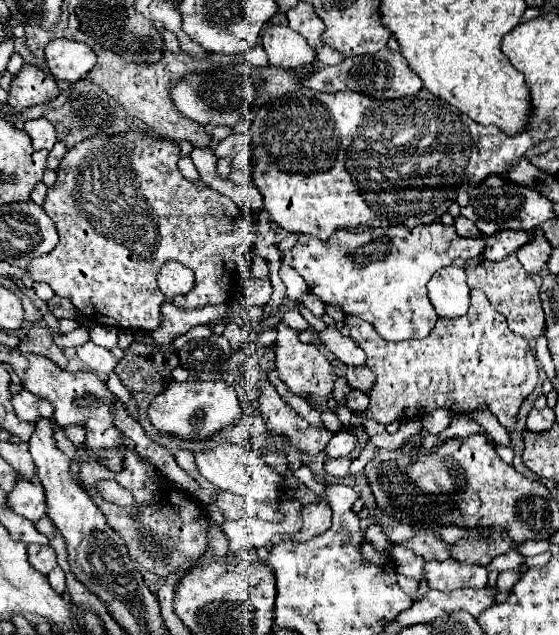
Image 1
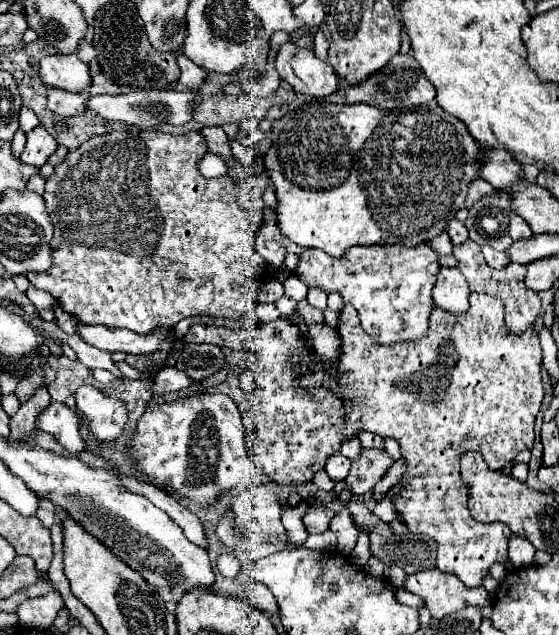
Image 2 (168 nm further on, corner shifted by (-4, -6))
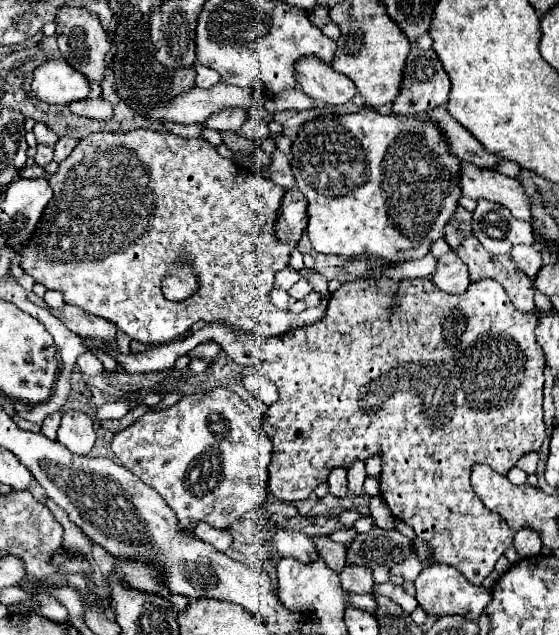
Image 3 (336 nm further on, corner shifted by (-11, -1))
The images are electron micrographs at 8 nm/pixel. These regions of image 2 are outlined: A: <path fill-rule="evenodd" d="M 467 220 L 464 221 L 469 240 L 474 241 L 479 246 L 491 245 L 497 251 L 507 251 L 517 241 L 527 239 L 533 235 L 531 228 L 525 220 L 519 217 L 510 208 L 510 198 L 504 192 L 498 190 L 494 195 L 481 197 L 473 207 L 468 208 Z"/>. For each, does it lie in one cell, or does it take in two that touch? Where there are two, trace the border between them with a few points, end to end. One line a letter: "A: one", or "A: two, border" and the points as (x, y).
A: one

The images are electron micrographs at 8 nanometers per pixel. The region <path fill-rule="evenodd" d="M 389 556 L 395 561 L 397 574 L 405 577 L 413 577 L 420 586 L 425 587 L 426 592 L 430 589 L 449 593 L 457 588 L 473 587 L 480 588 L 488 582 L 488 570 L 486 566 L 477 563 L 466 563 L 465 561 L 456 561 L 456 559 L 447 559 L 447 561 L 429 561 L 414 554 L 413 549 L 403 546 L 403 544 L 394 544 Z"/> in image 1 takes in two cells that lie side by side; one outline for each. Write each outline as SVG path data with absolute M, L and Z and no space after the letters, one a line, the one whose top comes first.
M394 544L389 556L395 561L397 574L413 577L420 583L420 586L425 587L426 592L430 591L430 586L424 578L424 567L427 563L425 558L414 554L413 549L403 544Z
M447 559L429 561L424 567L424 578L430 589L449 593L457 588L480 588L488 582L486 566Z

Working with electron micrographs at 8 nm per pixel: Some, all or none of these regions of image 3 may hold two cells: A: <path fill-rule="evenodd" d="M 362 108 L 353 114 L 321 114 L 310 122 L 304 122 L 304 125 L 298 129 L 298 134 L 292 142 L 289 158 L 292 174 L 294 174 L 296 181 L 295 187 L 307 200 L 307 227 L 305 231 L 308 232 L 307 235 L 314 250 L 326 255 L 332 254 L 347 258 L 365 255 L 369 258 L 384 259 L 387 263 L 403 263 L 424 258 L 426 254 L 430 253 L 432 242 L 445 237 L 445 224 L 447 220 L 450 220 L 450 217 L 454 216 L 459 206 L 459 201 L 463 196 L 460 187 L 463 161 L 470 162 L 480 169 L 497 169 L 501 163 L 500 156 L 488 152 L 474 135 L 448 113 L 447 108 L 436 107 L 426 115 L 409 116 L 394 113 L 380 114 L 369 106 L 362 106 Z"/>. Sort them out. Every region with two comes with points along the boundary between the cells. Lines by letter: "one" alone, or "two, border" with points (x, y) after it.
A: two, border (425, 116), (440, 128), (448, 142), (450, 151), (462, 161)

